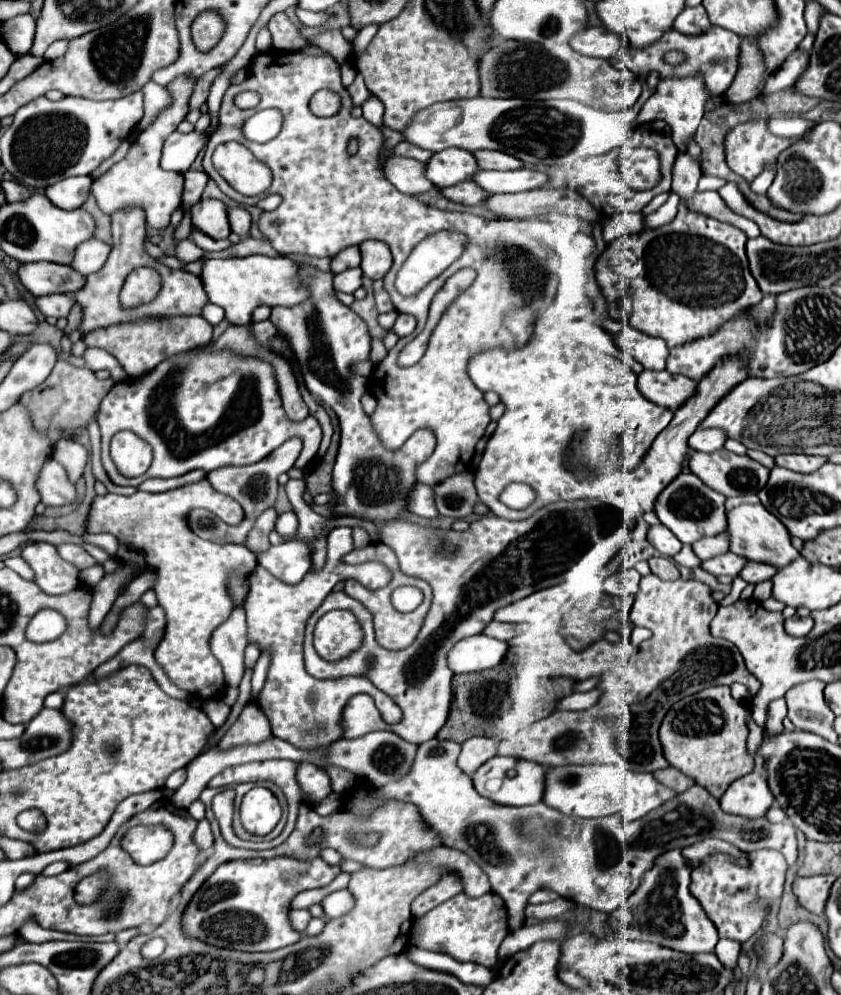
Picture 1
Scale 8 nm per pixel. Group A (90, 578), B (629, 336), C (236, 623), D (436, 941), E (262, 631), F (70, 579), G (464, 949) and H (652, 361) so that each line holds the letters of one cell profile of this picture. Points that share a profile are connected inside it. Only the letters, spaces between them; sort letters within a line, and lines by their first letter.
A
B H
C
D G
E
F

